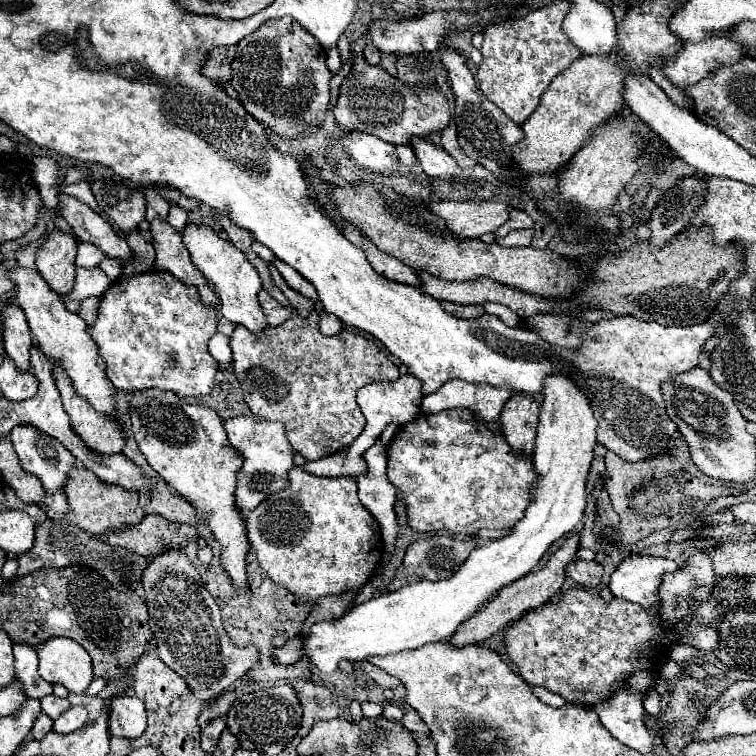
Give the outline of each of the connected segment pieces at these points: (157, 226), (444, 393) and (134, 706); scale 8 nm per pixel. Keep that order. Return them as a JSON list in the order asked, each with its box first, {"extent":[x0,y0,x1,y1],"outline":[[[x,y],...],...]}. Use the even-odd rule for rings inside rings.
[{"extent":[151,220,217,308],"outline":[[[153,220],[151,232],[153,232],[153,248],[157,252],[155,268],[173,274],[177,280],[181,280],[187,286],[197,288],[203,306],[215,308],[217,296],[207,286],[205,276],[201,272],[197,272],[197,266],[191,262],[189,250],[185,248],[181,234],[175,232],[165,220]]]},{"extent":[421,380,511,422],"outline":[[[449,380],[437,392],[421,400],[423,412],[441,412],[451,408],[469,408],[483,422],[499,420],[505,400],[511,396],[509,388],[491,388],[467,380]]]},{"extent":[109,694,147,738],"outline":[[[121,694],[111,698],[109,732],[119,738],[139,738],[147,728],[145,706],[133,694]]]}]

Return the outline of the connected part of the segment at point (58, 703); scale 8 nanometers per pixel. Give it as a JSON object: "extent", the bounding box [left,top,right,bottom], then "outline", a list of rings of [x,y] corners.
{"extent":[41,694,71,720],"outline":[[[51,694],[51,696],[45,696],[45,698],[41,700],[41,708],[43,708],[43,712],[45,712],[49,718],[57,720],[65,710],[71,708],[71,704],[69,704],[67,698],[57,698],[55,694]]]}

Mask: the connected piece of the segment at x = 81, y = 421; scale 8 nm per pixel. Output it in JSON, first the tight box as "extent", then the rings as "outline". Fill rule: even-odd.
{"extent":[53,372,125,456],"outline":[[[53,372],[53,376],[61,394],[63,408],[69,414],[73,432],[85,442],[85,446],[91,452],[99,456],[119,454],[121,448],[125,446],[121,428],[117,428],[113,420],[105,420],[105,416],[97,416],[91,404],[87,400],[81,400],[81,396],[77,396],[73,388],[69,388],[69,380],[65,380],[61,372]]]}

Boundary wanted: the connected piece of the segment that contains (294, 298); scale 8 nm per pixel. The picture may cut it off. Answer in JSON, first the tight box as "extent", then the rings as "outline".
{"extent":[269,266,313,318],"outline":[[[269,266],[269,270],[271,270],[271,274],[273,274],[273,280],[275,280],[277,288],[279,288],[279,290],[285,294],[285,298],[289,300],[291,308],[293,308],[293,310],[297,310],[301,318],[307,318],[307,316],[309,316],[309,312],[313,310],[313,302],[311,302],[309,298],[305,298],[305,296],[297,294],[293,288],[289,288],[289,286],[285,284],[283,276],[277,272],[277,268],[275,268],[275,266]]]}

